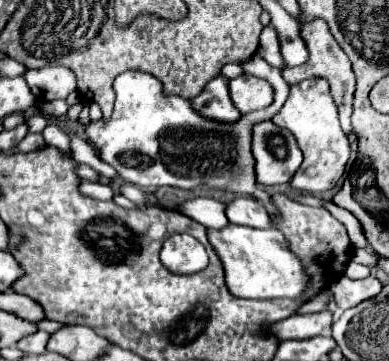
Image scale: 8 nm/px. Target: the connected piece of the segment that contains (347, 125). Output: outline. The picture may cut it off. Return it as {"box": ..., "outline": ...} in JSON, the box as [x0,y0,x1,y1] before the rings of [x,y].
{"box":[282,18,356,134],"outline":[[[314,18],[310,22],[304,22],[300,26],[300,36],[304,38],[306,42],[306,48],[310,52],[310,58],[306,64],[302,66],[296,66],[296,68],[284,68],[282,70],[282,76],[288,84],[294,84],[298,82],[298,78],[324,78],[328,80],[330,84],[330,94],[340,110],[340,124],[342,124],[342,130],[346,134],[352,133],[351,116],[352,116],[352,102],[354,102],[354,86],[356,86],[356,80],[354,80],[354,72],[352,72],[352,66],[348,56],[344,54],[344,50],[338,46],[338,42],[334,40],[334,36],[330,34],[328,30],[328,24],[322,20],[322,18]]]}

